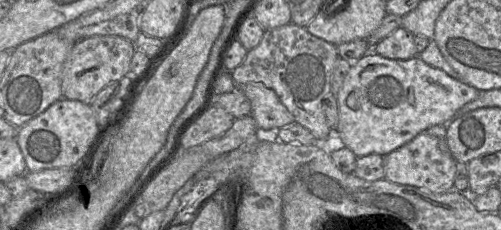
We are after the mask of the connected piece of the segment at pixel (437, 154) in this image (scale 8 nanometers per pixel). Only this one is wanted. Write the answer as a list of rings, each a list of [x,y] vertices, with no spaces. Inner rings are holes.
[[[422,132],[410,142],[384,156],[384,178],[394,183],[418,187],[433,193],[443,193],[454,190],[456,163],[449,151],[446,139]]]

